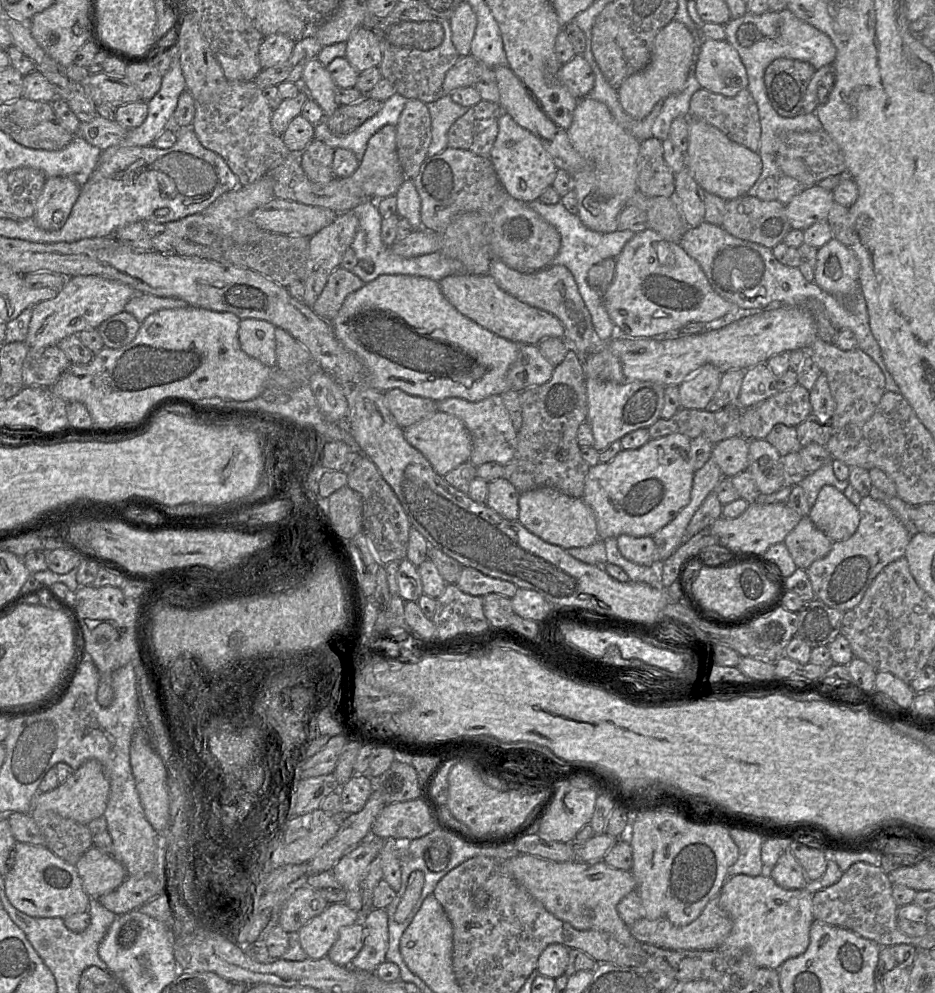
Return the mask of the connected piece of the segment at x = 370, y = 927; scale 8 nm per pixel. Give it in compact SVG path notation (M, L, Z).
M371 909L361 917L365 928L363 947L352 959L349 967L354 970L375 972L386 961L389 946L388 914L385 909Z

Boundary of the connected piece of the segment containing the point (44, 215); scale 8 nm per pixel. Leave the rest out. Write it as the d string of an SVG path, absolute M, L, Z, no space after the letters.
M67 177L47 178L32 216L36 225L45 231L61 229L79 197L80 187Z

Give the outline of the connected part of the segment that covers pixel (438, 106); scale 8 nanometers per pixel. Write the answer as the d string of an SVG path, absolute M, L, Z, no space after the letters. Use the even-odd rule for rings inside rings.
M443 95L426 105L431 119L431 143L428 148L428 157L432 157L448 148L448 131L468 108L455 103L450 95Z

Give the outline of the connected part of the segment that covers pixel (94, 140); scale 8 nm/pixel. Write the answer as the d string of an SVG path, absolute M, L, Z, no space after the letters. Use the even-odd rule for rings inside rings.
M97 115L89 122L80 123L78 136L102 152L118 146L126 137L127 130L115 121L109 121Z

